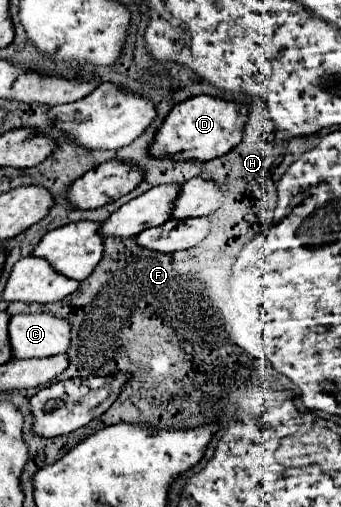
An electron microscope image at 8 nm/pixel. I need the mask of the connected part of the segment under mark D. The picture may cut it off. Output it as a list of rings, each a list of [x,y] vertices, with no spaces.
[[[211,95],[191,97],[173,107],[173,111],[165,119],[163,127],[155,135],[151,153],[155,157],[199,159],[199,161],[211,161],[215,157],[221,157],[241,143],[249,111],[251,109],[247,105],[241,105],[235,101],[225,101],[225,99],[211,97]]]

